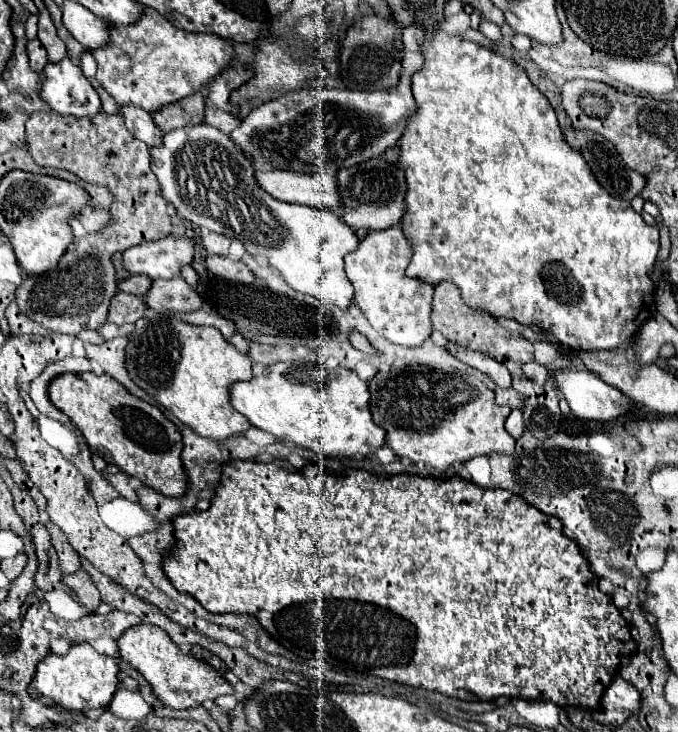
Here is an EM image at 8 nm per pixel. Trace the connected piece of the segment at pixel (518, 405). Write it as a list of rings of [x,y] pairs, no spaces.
[[[497,389],[495,395],[497,395],[497,399],[495,399],[497,405],[509,405],[511,409],[523,411],[523,395],[519,395],[517,391],[513,391],[513,389]]]

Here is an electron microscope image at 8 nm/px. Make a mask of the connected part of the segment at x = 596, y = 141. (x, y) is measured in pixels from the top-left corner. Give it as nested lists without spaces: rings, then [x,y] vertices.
[[[567,127],[563,133],[565,133],[567,143],[571,143],[573,149],[581,151],[581,155],[583,155],[585,161],[589,163],[589,167],[591,167],[593,175],[597,177],[597,181],[601,183],[601,187],[605,187],[611,195],[615,195],[615,197],[619,197],[619,199],[625,199],[625,201],[631,201],[635,195],[641,193],[641,189],[645,187],[643,175],[639,175],[637,171],[633,171],[631,167],[627,167],[627,165],[621,161],[619,153],[615,151],[615,147],[613,147],[611,141],[607,141],[605,137],[597,135],[595,131],[589,131],[589,129]]]

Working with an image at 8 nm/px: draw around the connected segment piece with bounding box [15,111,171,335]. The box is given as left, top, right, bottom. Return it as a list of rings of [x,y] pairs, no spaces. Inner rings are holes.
[[[43,111],[43,113],[33,113],[27,121],[27,143],[31,149],[31,155],[39,167],[53,167],[53,169],[65,169],[75,173],[77,177],[97,183],[113,195],[111,203],[111,223],[99,231],[99,233],[89,233],[79,241],[73,241],[67,251],[63,253],[57,269],[41,275],[27,275],[21,287],[17,289],[17,305],[27,317],[33,321],[41,323],[45,329],[55,331],[55,333],[67,333],[67,335],[77,335],[81,329],[99,329],[101,325],[107,323],[109,315],[109,301],[111,297],[117,295],[117,271],[111,263],[111,255],[117,251],[125,251],[129,247],[135,247],[139,243],[147,241],[159,241],[167,235],[171,235],[171,217],[167,211],[167,201],[159,197],[159,185],[155,181],[155,175],[151,171],[149,159],[149,145],[143,141],[135,139],[127,127],[123,117],[119,115],[109,115],[109,113],[97,113],[91,117],[67,117],[59,115],[55,111]]]

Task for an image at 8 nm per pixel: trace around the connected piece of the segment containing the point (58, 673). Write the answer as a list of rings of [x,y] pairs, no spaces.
[[[73,643],[65,655],[49,653],[39,665],[29,693],[45,695],[67,711],[105,709],[117,689],[119,665],[113,657],[95,651],[89,643]]]

